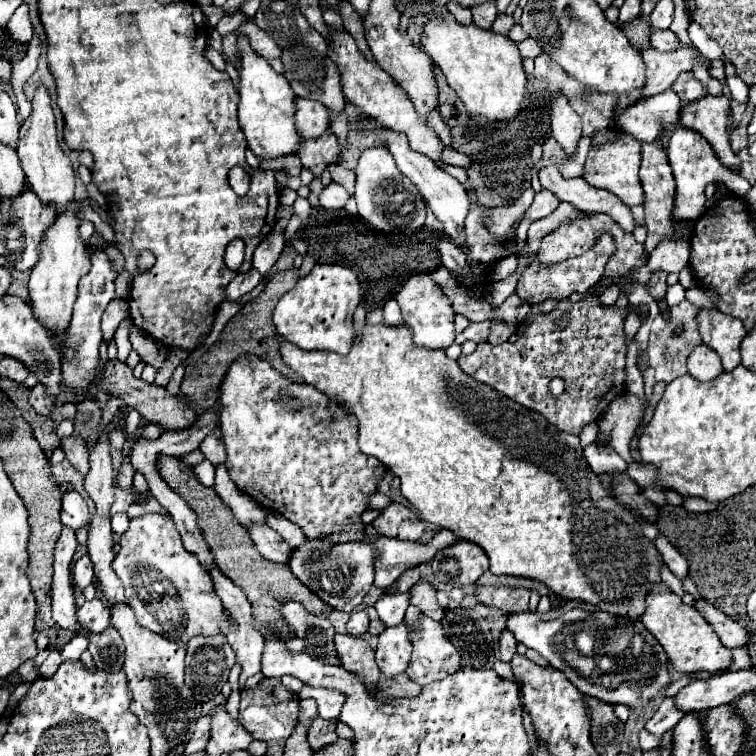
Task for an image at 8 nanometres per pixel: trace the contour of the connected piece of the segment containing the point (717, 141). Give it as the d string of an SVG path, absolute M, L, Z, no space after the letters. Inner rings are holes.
M704 97L704 101L696 101L694 105L686 105L680 113L680 125L700 133L710 141L714 153L720 163L732 171L740 169L740 159L730 149L728 135L728 115L730 115L730 99L728 97Z

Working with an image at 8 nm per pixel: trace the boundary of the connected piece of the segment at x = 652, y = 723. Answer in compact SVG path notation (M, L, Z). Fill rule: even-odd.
M668 697L662 701L660 709L654 713L654 717L646 723L646 729L650 733L664 733L666 729L674 729L674 725L684 717L684 713L680 713L676 707L674 707L674 699Z

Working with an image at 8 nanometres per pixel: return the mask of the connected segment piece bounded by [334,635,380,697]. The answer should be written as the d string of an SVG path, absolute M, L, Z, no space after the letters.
M336 635L334 637L338 657L342 661L342 667L358 677L364 679L364 687L368 689L370 697L374 697L378 689L380 669L374 661L374 651L370 649L368 641L354 635Z

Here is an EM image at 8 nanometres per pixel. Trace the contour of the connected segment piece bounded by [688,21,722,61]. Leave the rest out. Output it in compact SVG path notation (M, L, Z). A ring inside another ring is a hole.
M690 21L688 33L690 33L690 39L692 39L694 47L696 47L706 59L714 61L714 59L720 59L720 57L722 57L722 49L704 33L704 29L700 29L700 25L696 25L696 21Z

